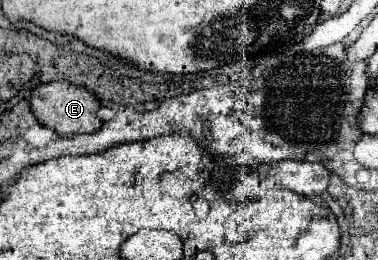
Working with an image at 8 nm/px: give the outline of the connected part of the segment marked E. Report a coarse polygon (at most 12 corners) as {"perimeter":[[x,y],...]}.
{"perimeter":[[68,82],[32,92],[36,120],[60,136],[96,132],[94,94]]}

